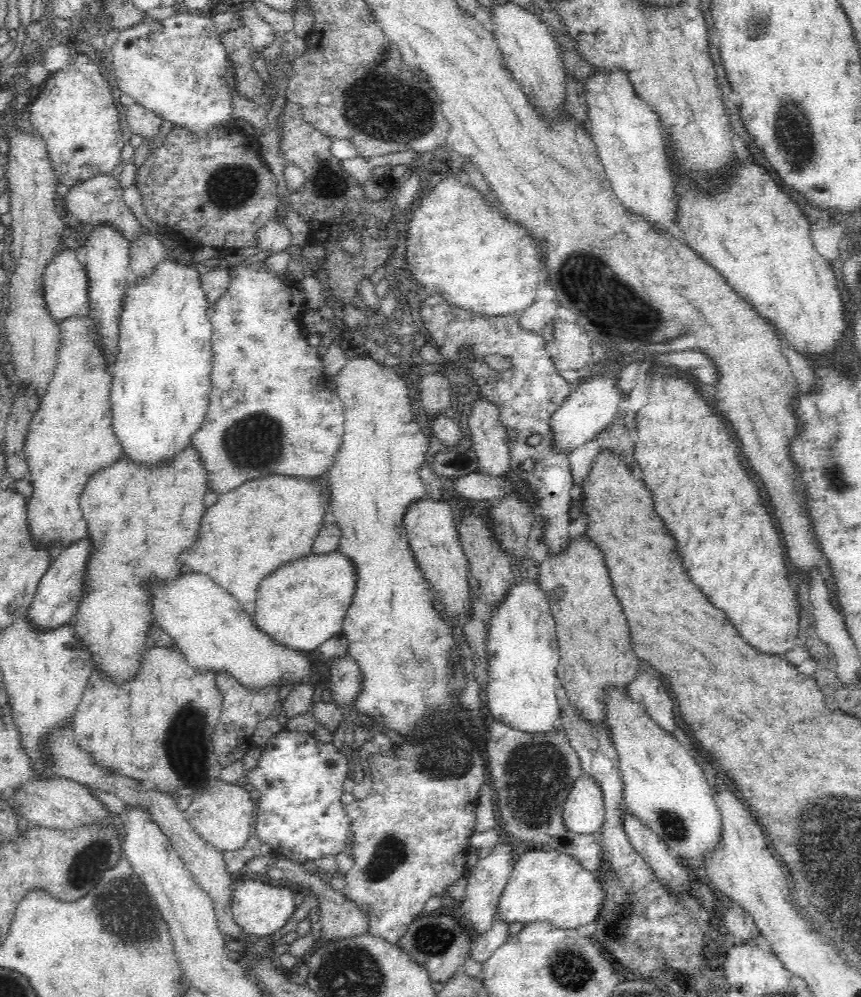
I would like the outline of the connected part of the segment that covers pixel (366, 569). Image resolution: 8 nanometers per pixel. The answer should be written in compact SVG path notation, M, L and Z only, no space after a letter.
M365 351L355 353L346 365L332 376L330 385L343 405L342 442L334 464L330 466L328 478L332 495L329 513L336 517L339 528L337 548L346 553L356 565L358 581L352 604L343 620L343 633L348 639L347 656L355 662L359 672L359 691L351 706L359 714L369 716L376 729L388 734L410 732L418 724L420 716L426 716L430 708L454 708L458 700L444 700L448 692L462 688L462 668L458 664L458 648L454 646L452 627L440 615L433 594L426 588L415 567L403 520L410 506L427 498L424 483L419 476L422 466L431 458L435 445L422 428L414 421L414 404L408 396L407 380L400 376L395 367L389 367L374 359Z

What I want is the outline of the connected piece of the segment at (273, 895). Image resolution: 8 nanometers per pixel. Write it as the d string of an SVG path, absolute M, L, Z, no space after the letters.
M245 875L234 886L232 894L232 911L234 921L247 934L254 937L276 934L292 918L296 908L293 891L290 887L272 886Z

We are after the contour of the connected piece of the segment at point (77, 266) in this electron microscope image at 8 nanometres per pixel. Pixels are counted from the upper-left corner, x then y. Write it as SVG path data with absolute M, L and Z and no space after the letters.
M57 249L55 255L50 259L43 274L43 289L46 308L50 315L60 324L66 317L76 315L83 311L89 300L88 276L86 265L78 261L75 249Z

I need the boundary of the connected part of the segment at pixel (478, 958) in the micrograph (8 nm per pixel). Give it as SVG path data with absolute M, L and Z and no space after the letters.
M497 914L492 928L474 937L471 958L480 964L484 963L502 944L506 943L508 937L510 937L510 924Z

